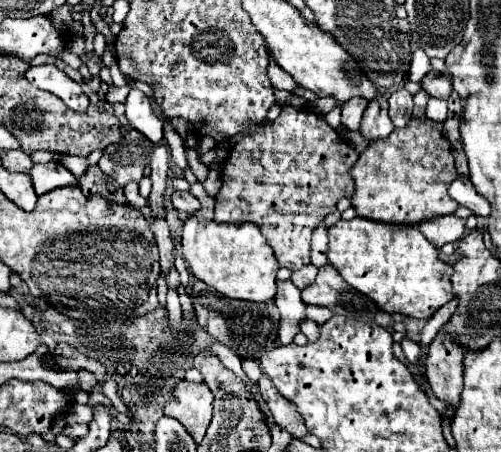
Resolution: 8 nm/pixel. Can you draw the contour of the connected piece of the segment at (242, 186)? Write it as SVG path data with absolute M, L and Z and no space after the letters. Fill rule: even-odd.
M285 107L283 113L261 133L245 135L231 147L231 155L221 165L221 189L215 197L215 221L253 221L259 225L263 237L273 247L281 267L297 271L309 263L311 231L319 219L333 213L341 197L351 197L355 181L351 167L359 159L359 153L343 141L343 137L315 111L301 111Z

